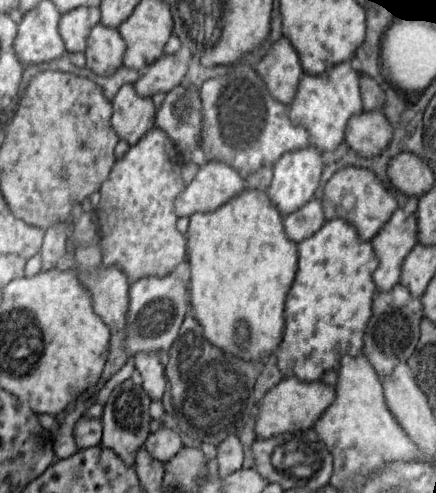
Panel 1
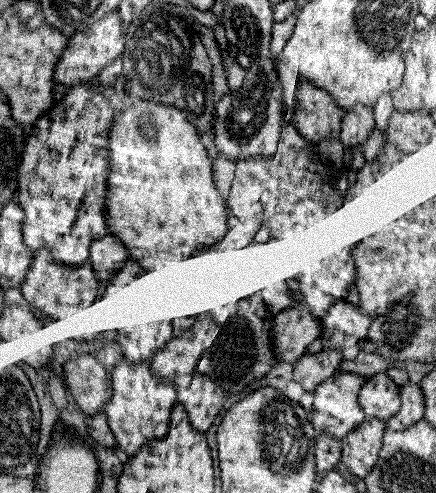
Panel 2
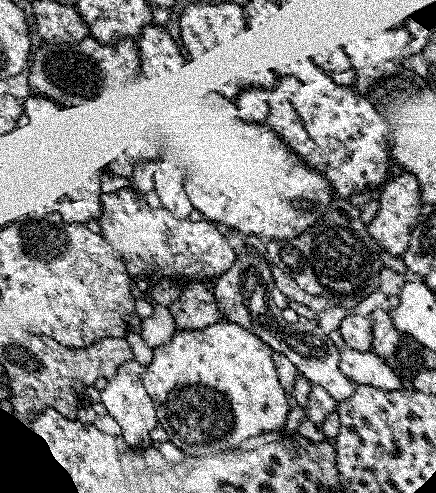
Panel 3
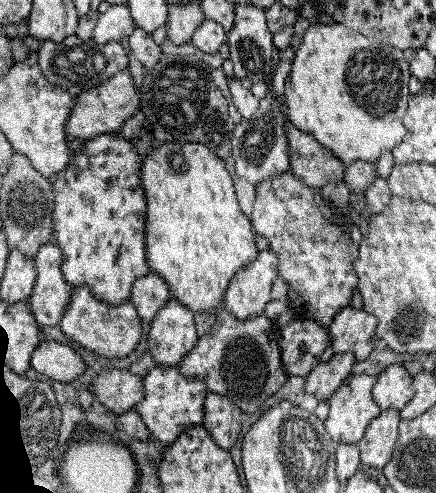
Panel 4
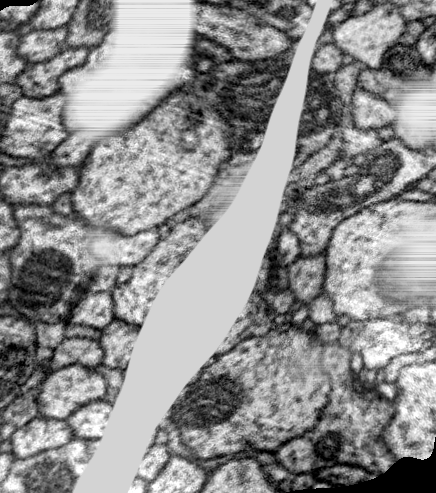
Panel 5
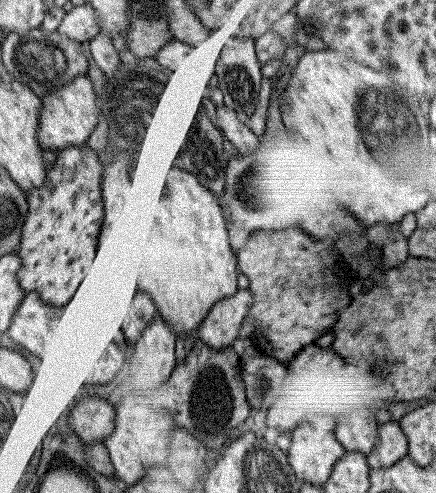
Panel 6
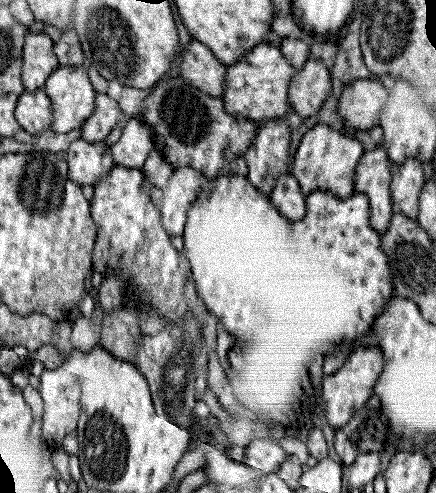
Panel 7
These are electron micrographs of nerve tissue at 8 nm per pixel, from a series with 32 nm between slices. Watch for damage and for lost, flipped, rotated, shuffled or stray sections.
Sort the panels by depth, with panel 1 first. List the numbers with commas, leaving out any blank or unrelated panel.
1, 6, 4, 2, 3, 7, 5

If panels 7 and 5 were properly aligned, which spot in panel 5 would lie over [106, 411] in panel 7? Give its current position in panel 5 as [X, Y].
[372, 283]

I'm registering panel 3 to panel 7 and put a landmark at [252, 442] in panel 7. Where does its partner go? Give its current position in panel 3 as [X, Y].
[337, 324]

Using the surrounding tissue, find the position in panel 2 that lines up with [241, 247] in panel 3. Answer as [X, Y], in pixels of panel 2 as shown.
[227, 160]

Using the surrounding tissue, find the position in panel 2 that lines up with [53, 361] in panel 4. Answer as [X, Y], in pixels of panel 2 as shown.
[14, 328]

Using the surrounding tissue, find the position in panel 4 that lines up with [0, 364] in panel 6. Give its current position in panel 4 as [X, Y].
[46, 355]

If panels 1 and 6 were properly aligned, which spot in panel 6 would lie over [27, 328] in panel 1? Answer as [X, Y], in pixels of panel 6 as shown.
[388, 158]

